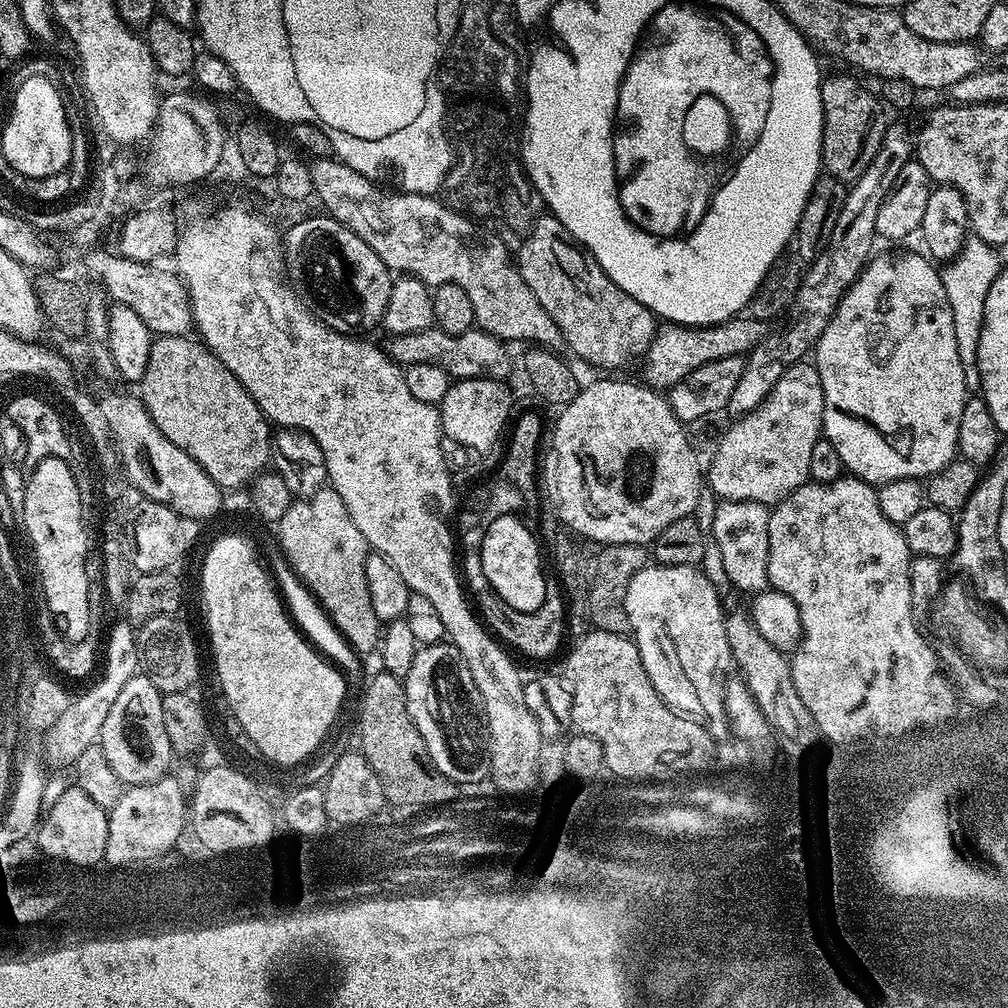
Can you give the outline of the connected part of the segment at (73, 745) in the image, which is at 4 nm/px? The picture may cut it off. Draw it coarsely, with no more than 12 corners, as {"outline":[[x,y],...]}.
{"outline":[[110,630],[104,674],[43,731],[43,761],[61,770],[97,743],[137,675],[136,630]]}

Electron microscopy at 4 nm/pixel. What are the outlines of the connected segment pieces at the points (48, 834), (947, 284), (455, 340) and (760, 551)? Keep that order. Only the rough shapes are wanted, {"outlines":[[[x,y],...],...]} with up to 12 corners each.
{"outlines":[[[63,791],[34,832],[52,862],[78,867],[106,844],[108,812]],[[971,235],[941,271],[970,392],[986,296],[1004,262]],[[473,326],[389,335],[401,366],[430,363],[456,380],[487,377],[505,345]],[[720,500],[710,540],[740,592],[769,587],[769,509]]]}

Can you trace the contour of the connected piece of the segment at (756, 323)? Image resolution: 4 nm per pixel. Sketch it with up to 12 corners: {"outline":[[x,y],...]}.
{"outline":[[767,321],[663,323],[643,383],[667,391],[706,362],[747,355]]}

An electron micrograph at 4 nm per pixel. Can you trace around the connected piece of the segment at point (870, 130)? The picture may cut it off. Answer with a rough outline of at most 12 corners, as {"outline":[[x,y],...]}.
{"outline":[[823,77],[822,168],[854,182],[889,121],[875,91]]}

